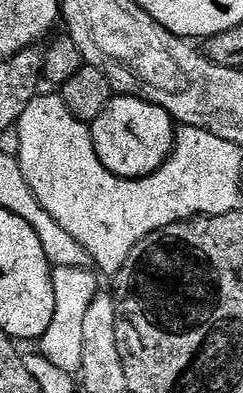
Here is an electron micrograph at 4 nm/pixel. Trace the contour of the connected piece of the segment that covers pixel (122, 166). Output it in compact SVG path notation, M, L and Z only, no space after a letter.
M113 95L106 110L102 110L102 114L91 121L90 127L94 150L102 166L124 180L141 180L144 176L154 174L172 152L174 121L171 114L162 110L162 106L154 106L136 96Z

